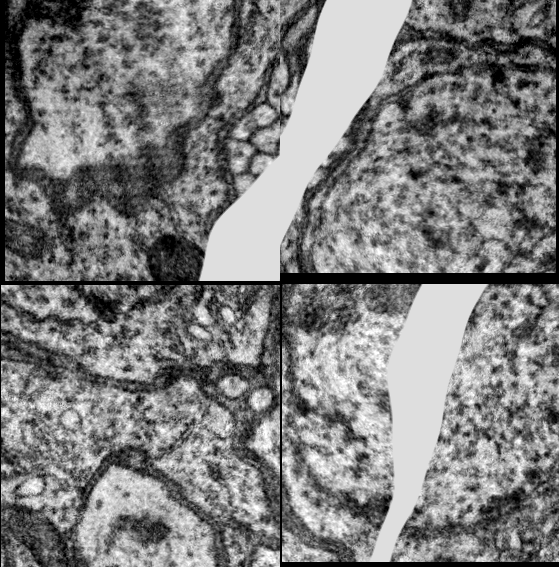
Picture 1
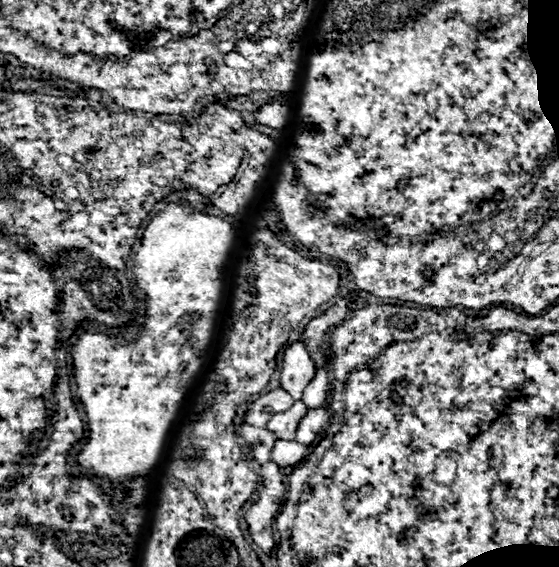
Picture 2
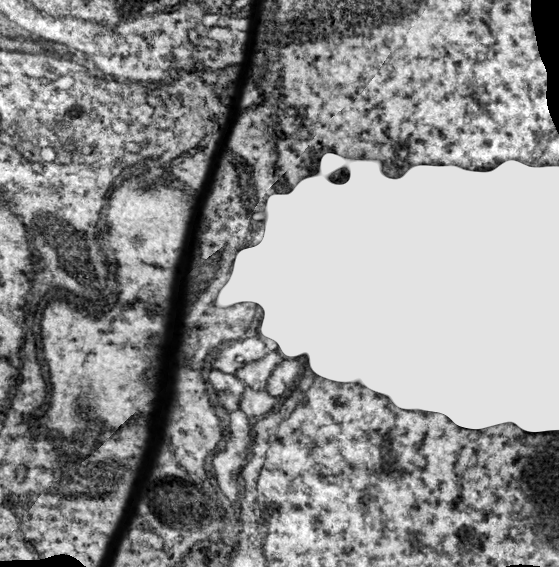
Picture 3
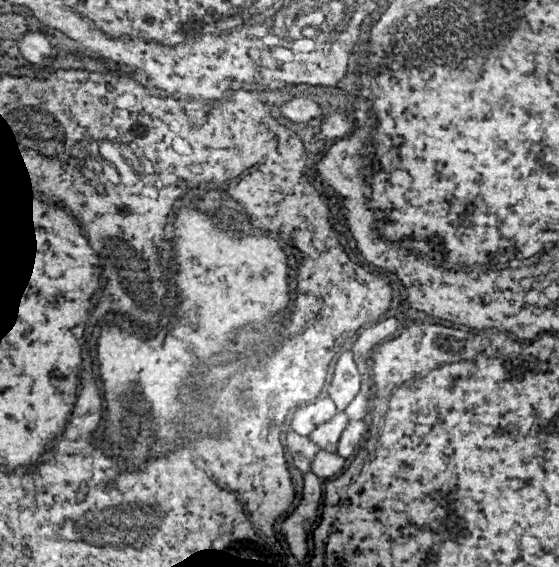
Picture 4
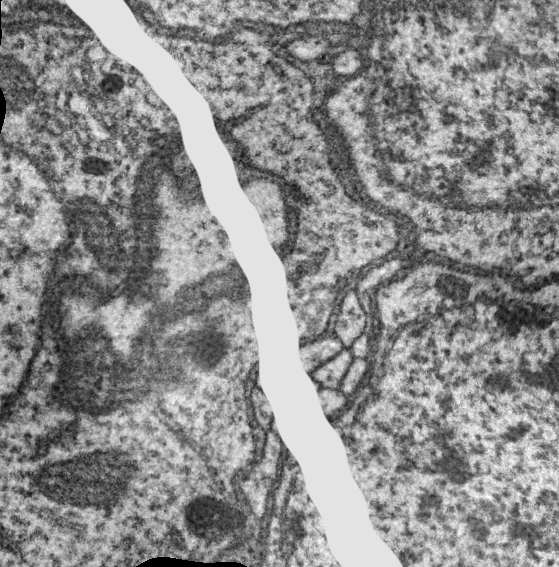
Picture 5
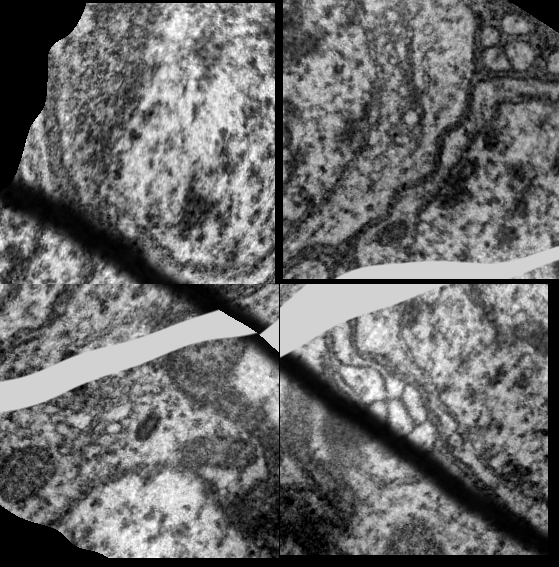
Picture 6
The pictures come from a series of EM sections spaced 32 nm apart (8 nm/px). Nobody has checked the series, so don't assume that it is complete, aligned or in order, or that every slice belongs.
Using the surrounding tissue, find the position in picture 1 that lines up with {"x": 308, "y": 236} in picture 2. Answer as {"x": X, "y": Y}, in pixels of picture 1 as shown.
{"x": 311, "y": 522}

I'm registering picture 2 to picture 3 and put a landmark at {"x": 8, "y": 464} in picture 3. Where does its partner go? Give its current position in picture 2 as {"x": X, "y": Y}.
{"x": 54, "y": 504}

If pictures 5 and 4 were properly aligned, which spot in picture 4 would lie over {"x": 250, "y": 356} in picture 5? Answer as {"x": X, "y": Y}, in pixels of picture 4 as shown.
{"x": 283, "y": 399}

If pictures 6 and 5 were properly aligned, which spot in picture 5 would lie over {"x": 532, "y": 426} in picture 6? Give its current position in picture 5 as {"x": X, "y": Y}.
{"x": 379, "y": 495}

